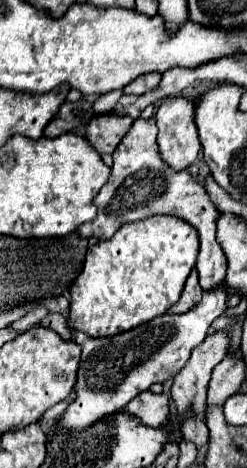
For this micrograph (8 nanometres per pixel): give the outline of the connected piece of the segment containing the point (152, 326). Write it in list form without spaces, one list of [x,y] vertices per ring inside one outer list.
[[[222,282],[220,290],[206,290],[202,300],[184,314],[164,314],[154,318],[130,332],[112,338],[92,338],[88,334],[76,332],[74,340],[82,348],[82,362],[76,380],[76,400],[62,414],[58,424],[62,428],[88,428],[92,422],[102,420],[108,414],[124,410],[126,404],[140,392],[148,390],[154,382],[164,382],[174,378],[182,366],[188,362],[190,352],[198,346],[210,332],[210,324],[226,312],[228,286]]]

